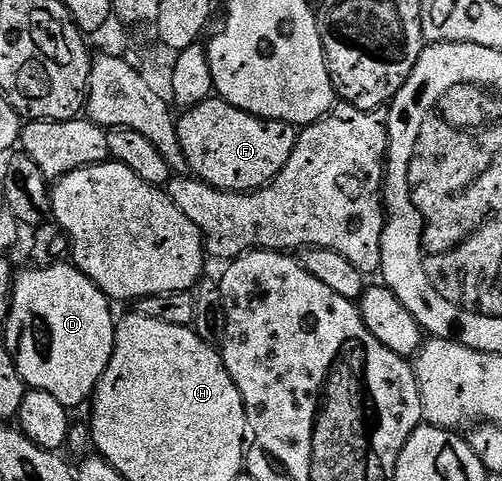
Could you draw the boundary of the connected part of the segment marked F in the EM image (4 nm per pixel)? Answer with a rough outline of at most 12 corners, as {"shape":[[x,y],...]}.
{"shape":[[220,97],[176,122],[190,172],[257,191],[299,134]]}

